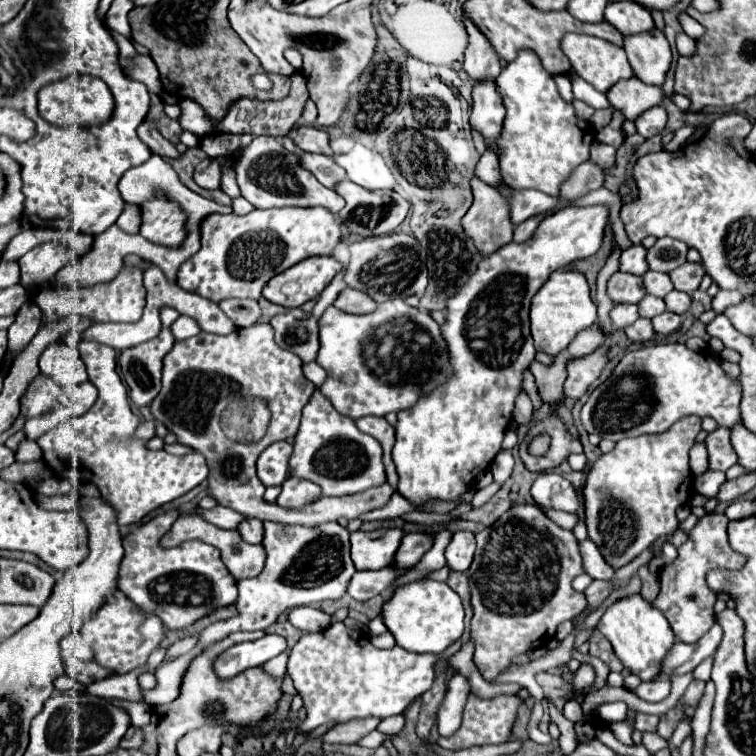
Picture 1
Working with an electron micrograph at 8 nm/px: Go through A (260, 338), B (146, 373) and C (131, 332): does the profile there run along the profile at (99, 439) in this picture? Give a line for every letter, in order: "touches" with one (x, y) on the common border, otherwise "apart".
A: touches (205, 462)
B: touches (127, 392)
C: touches (101, 343)

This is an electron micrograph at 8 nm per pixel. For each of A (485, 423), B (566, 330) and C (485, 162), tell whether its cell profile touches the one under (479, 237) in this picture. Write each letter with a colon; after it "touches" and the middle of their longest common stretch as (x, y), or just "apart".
A: touches (498, 248)
B: apart
C: touches (486, 183)

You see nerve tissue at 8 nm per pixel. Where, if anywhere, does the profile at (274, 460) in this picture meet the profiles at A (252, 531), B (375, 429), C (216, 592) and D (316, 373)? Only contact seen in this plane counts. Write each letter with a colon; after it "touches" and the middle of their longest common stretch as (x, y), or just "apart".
A: apart
B: apart
C: apart
D: apart

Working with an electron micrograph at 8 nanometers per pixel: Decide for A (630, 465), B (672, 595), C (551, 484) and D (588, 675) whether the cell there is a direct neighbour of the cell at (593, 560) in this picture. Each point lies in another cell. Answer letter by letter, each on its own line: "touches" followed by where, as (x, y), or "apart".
A: touches (601, 554)
B: apart
C: apart
D: apart

